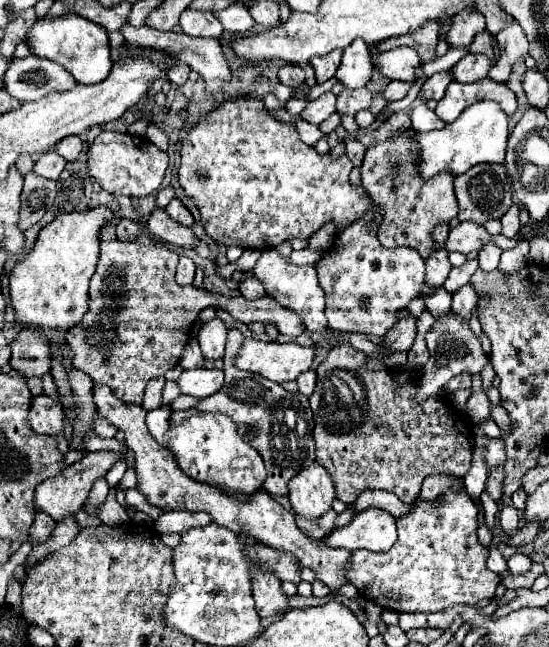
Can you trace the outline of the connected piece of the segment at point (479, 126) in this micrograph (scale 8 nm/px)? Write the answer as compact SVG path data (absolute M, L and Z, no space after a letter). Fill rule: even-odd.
M477 101L467 107L457 121L445 125L439 131L419 133L419 147L421 147L421 175L425 179L441 173L451 171L453 175L465 173L469 167L479 163L503 163L507 151L507 137L509 137L509 117L501 111L495 101Z

